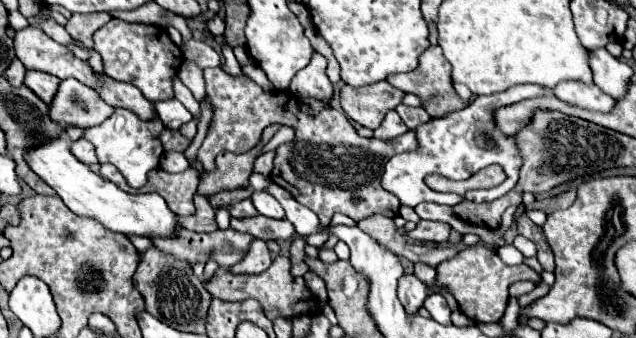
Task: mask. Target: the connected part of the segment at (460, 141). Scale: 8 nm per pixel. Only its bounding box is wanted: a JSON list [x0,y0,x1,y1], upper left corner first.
[380,84,552,208]

